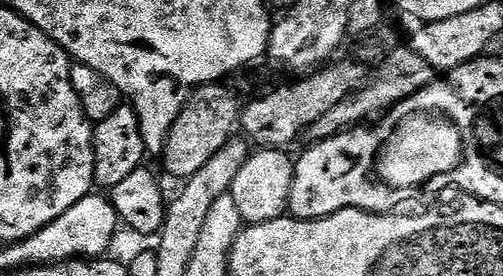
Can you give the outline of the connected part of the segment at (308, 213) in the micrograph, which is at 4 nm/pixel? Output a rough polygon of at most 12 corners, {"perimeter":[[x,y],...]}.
{"perimeter":[[423,92],[376,128],[355,126],[295,160],[287,212],[320,220],[346,208],[394,213],[400,193],[376,179]]}

